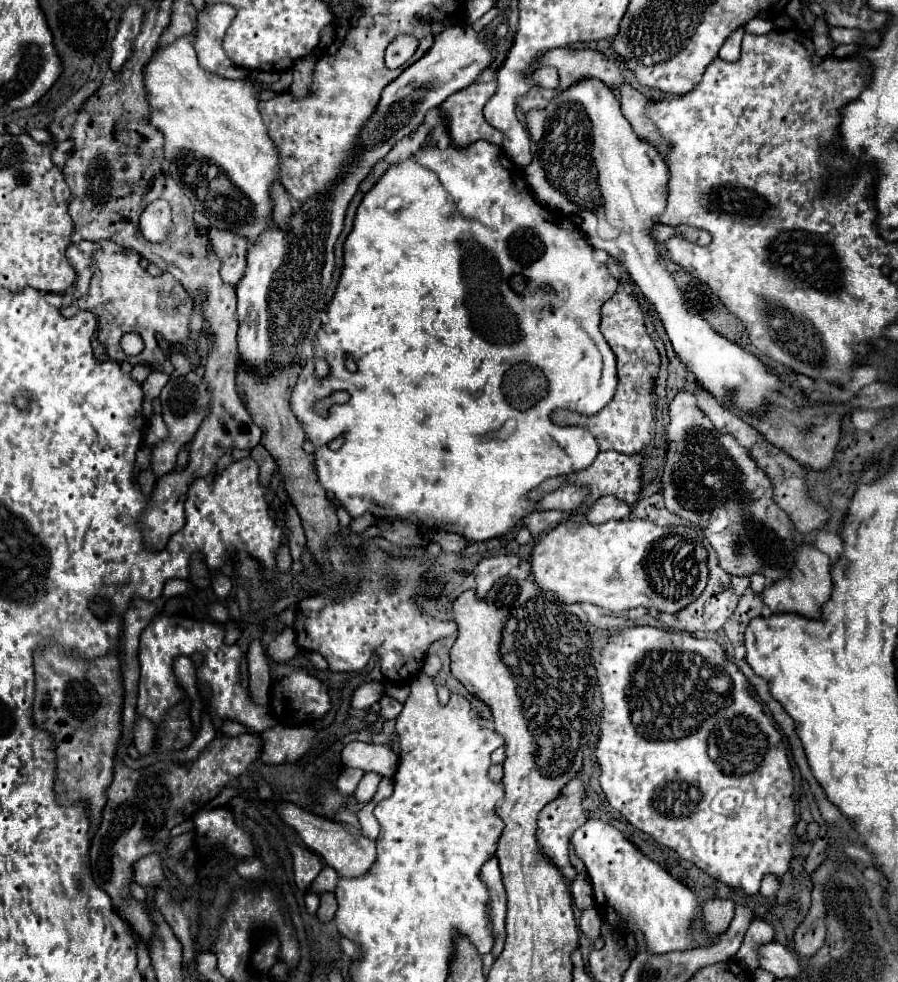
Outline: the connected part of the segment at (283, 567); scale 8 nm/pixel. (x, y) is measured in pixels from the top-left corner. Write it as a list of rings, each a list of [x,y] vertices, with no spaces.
[[[281,544],[275,552],[275,560],[277,560],[277,570],[279,572],[287,572],[289,566],[291,566],[291,554],[289,554],[289,548],[287,544]]]

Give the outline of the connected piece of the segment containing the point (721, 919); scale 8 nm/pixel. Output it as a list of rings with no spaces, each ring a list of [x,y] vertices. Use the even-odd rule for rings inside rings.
[[[719,898],[707,900],[701,908],[703,908],[701,924],[705,932],[711,936],[723,934],[729,928],[735,914],[735,904],[731,900],[719,900]]]

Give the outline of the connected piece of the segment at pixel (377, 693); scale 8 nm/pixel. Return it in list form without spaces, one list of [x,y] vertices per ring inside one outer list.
[[[367,682],[353,692],[353,706],[355,708],[371,708],[383,696],[385,696],[385,684],[383,682]]]

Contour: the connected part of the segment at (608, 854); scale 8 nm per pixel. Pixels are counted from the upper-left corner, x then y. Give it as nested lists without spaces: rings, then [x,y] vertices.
[[[589,818],[581,828],[575,830],[571,842],[575,844],[577,856],[585,862],[593,894],[595,894],[595,908],[601,918],[613,926],[633,924],[645,934],[647,948],[653,954],[665,954],[673,950],[689,950],[691,948],[691,922],[699,916],[699,902],[697,896],[677,878],[673,878],[667,870],[663,870],[657,862],[649,860],[637,846],[633,846],[615,826]]]

